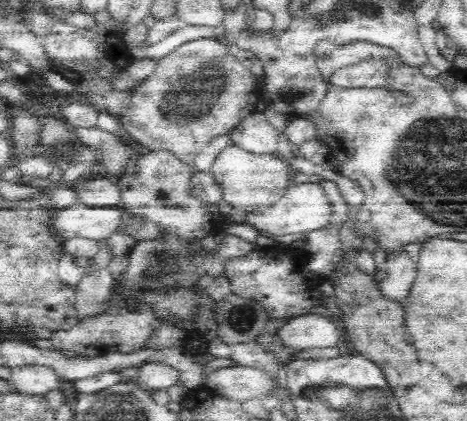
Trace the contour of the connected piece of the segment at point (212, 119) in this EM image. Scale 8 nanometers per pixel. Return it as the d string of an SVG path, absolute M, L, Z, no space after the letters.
M215 38L193 40L193 42L186 42L182 44L182 46L178 46L174 52L159 60L156 70L154 70L148 78L145 78L142 84L138 86L137 90L134 91L133 104L130 104L128 110L118 118L120 122L119 126L128 132L128 136L132 136L138 144L146 146L148 150L166 150L175 154L183 163L194 166L196 157L209 142L212 142L216 137L228 135L230 130L232 130L232 128L234 128L245 116L256 112L260 108L257 103L258 88L259 80L249 71L249 68L241 63L241 59L238 59L230 52L223 40Z

